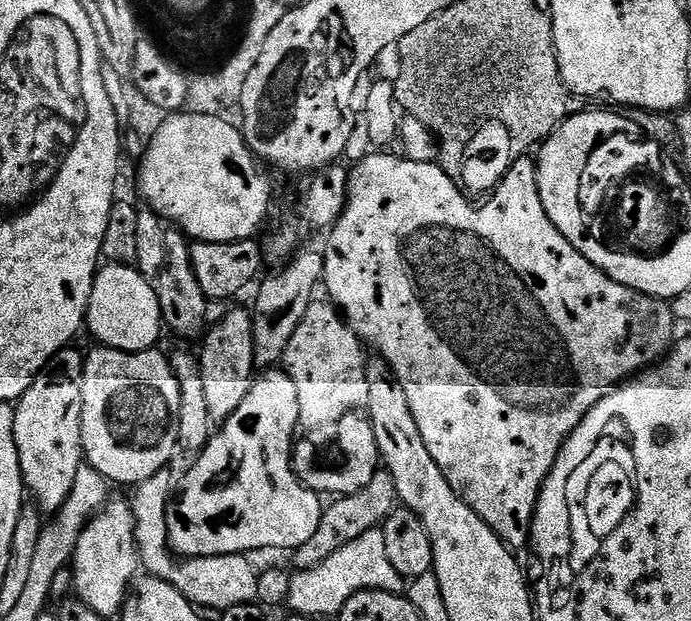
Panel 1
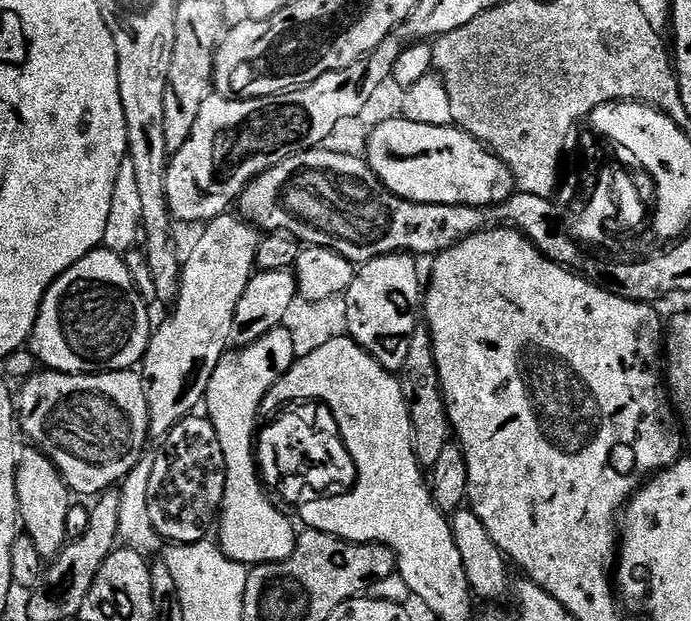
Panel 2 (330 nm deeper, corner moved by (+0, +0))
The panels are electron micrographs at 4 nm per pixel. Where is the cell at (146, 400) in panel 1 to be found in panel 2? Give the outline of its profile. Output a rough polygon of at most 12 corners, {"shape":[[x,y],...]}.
{"shape":[[40,370],[18,428],[77,497],[137,471],[150,441],[139,371]]}

